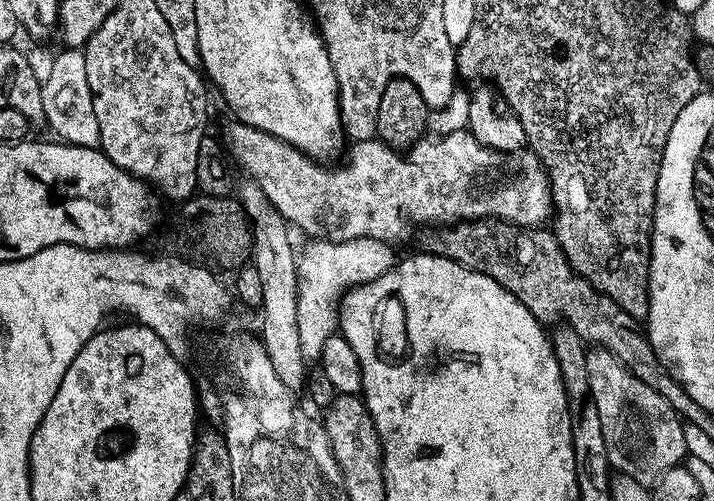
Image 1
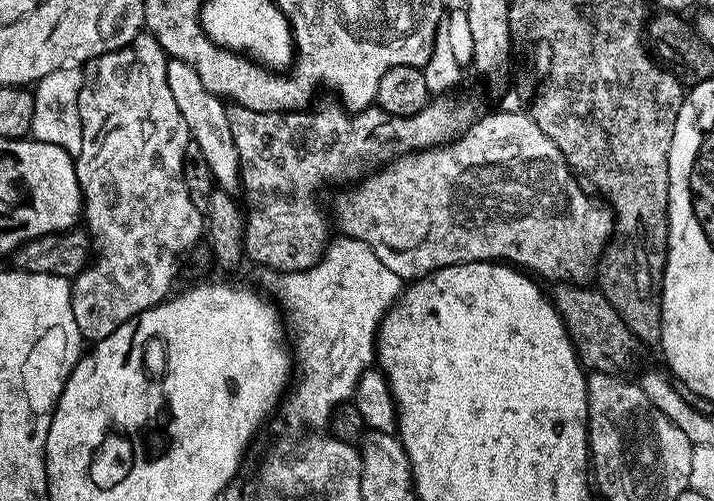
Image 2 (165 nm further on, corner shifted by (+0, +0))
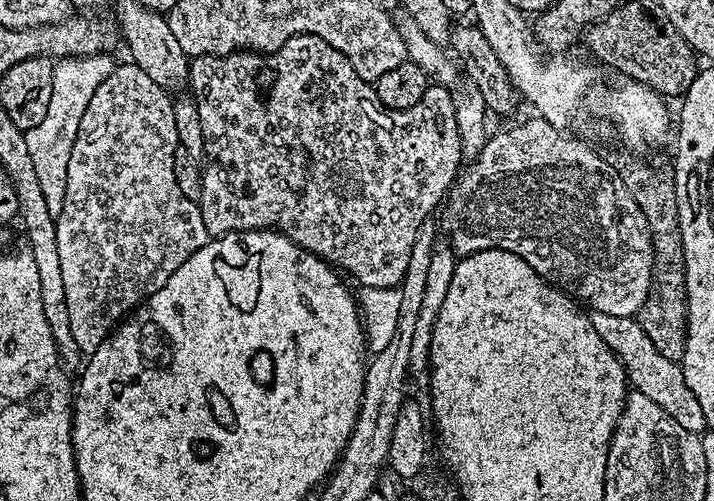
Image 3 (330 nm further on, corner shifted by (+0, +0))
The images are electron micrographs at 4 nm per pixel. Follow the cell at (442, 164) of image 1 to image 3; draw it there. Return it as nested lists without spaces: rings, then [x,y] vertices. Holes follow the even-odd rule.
[[[539,118],[531,119],[525,124],[518,125],[517,128],[508,128],[497,136],[496,133],[489,135],[488,141],[482,146],[476,159],[467,165],[468,172],[466,168],[459,173],[456,183],[452,185],[446,197],[448,209],[444,212],[444,228],[448,231],[447,243],[460,258],[482,250],[488,250],[490,253],[494,250],[506,250],[510,254],[518,254],[518,258],[522,258],[552,287],[556,288],[559,284],[564,284],[564,287],[571,288],[572,292],[576,292],[573,300],[587,306],[592,312],[635,317],[646,302],[648,293],[653,291],[654,269],[657,263],[656,251],[652,249],[652,232],[648,229],[643,212],[630,194],[625,177],[622,178],[618,173],[612,172],[611,166],[590,145],[568,136],[572,134],[556,128],[550,122]]]

